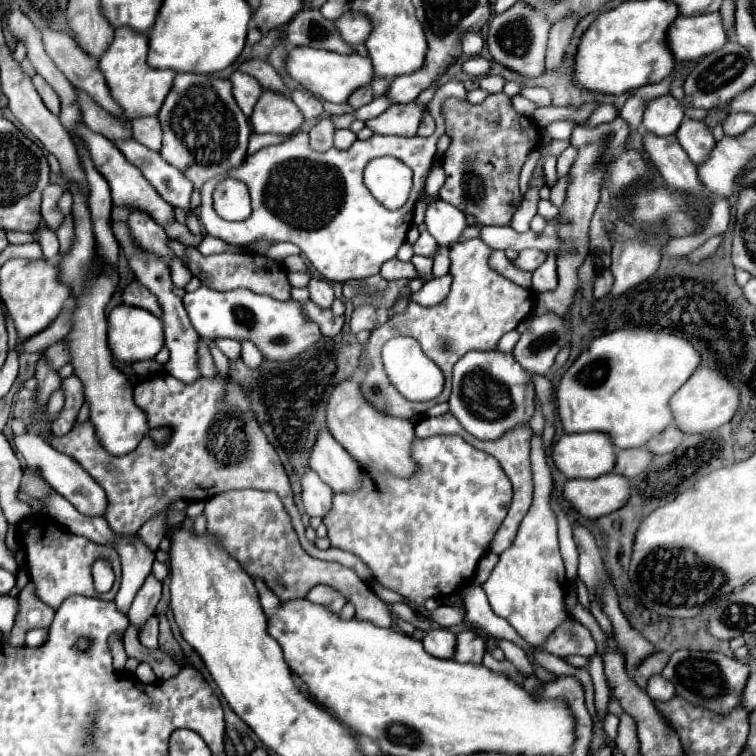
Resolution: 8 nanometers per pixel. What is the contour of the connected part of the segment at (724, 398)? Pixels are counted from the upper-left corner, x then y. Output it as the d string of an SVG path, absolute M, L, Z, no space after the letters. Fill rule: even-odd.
M701 365L689 379L687 383L671 397L671 409L675 415L675 425L687 433L705 433L705 431L713 431L725 423L729 423L735 415L735 409L739 407L739 391L735 389L735 385L731 385L731 381L727 381L727 377L723 377L723 373L719 373L717 369L711 369L707 365Z

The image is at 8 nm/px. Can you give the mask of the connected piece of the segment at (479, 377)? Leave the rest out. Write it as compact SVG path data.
M471 351L453 367L449 407L473 437L495 441L507 431L529 423L535 413L535 385L531 375L515 361L513 355L499 351Z

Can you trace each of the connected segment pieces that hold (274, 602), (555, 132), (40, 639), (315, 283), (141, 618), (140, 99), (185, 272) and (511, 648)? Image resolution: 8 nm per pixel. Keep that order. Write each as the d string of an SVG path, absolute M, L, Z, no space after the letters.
M255 581L255 587L257 587L257 593L259 593L259 601L261 601L261 607L263 607L263 611L269 615L271 611L275 611L277 609L277 605L281 603L279 599L277 599L277 595L263 583L263 581Z
M565 119L565 121L555 121L555 123L547 125L545 129L547 129L547 131L549 131L549 135L551 135L551 137L555 137L555 139L569 139L569 137L571 137L573 127L575 127L575 123L573 123L573 121L569 121L569 119Z
M31 629L31 631L27 631L27 635L25 635L25 645L29 645L29 647L39 647L39 645L45 643L45 639L47 639L47 631L45 631L45 629Z
M313 277L309 281L309 291L311 291L311 301L315 301L319 307L323 309L329 309L331 303L333 303L333 287L325 281L325 279L319 279L319 277Z
M149 575L127 613L129 623L133 627L137 627L137 631L141 631L141 627L147 623L147 619L155 613L159 599L161 599L161 581L157 581L153 575Z
M119 27L115 29L115 37L107 47L107 53L103 53L99 61L103 75L107 79L107 85L111 89L111 95L125 109L125 115L129 119L135 119L141 115L157 115L175 79L175 71L171 69L161 71L161 69L149 67L147 51L149 51L147 33L139 33L131 27Z
M171 257L171 277L173 277L173 283L175 287L179 289L185 289L185 285L191 281L191 271L181 263L181 259L177 257Z
M499 639L499 647L503 649L505 659L507 659L507 661L511 661L511 663L519 669L519 673L523 673L525 677L535 675L535 669L533 669L533 665L531 665L531 661L529 661L527 653L525 653L521 647L517 647L515 643L505 641L505 639Z

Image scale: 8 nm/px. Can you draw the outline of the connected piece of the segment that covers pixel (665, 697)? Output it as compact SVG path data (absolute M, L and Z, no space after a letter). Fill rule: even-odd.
M655 675L655 677L649 677L649 683L647 683L647 695L651 699L657 699L657 701L669 701L673 695L675 695L675 689L671 685L671 681L663 679L661 675Z

